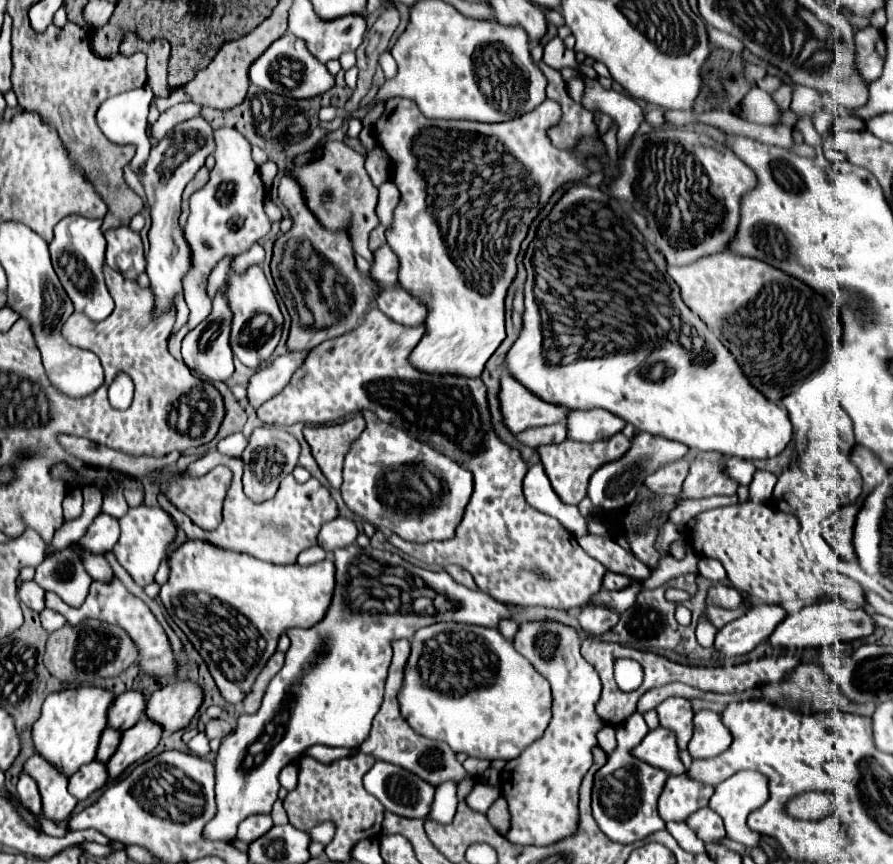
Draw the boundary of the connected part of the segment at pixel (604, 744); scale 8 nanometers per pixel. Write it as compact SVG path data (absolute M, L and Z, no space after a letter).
M605 725L597 733L597 743L605 753L611 753L615 749L615 731L611 725Z

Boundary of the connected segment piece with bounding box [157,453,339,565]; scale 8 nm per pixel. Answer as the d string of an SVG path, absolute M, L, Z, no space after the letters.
M219 453L219 465L227 465L233 473L233 479L227 489L227 499L223 503L223 521L215 531L205 531L205 529L197 527L165 495L159 493L159 497L157 497L159 507L173 517L173 521L187 533L189 539L205 539L217 547L223 547L223 549L247 553L247 555L261 559L261 561L285 565L285 563L297 563L297 555L301 551L317 545L317 535L319 535L321 525L339 515L337 503L331 497L331 493L313 477L307 483L297 483L293 475L287 475L281 481L275 499L269 499L263 503L253 503L251 499L245 497L243 487L241 487L245 463L241 459L227 457L227 455Z

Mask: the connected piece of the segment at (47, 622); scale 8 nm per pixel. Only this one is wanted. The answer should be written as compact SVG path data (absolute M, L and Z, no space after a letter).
M43 609L43 611L41 611L41 623L43 623L43 629L45 629L47 633L53 633L53 631L57 631L59 627L63 627L67 621L65 621L63 615L59 615L57 611Z

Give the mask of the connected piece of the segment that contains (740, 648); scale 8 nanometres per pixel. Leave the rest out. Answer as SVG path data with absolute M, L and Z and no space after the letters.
M753 605L743 617L727 623L717 631L715 649L727 657L745 655L761 641L769 639L785 615L787 611L781 605Z

